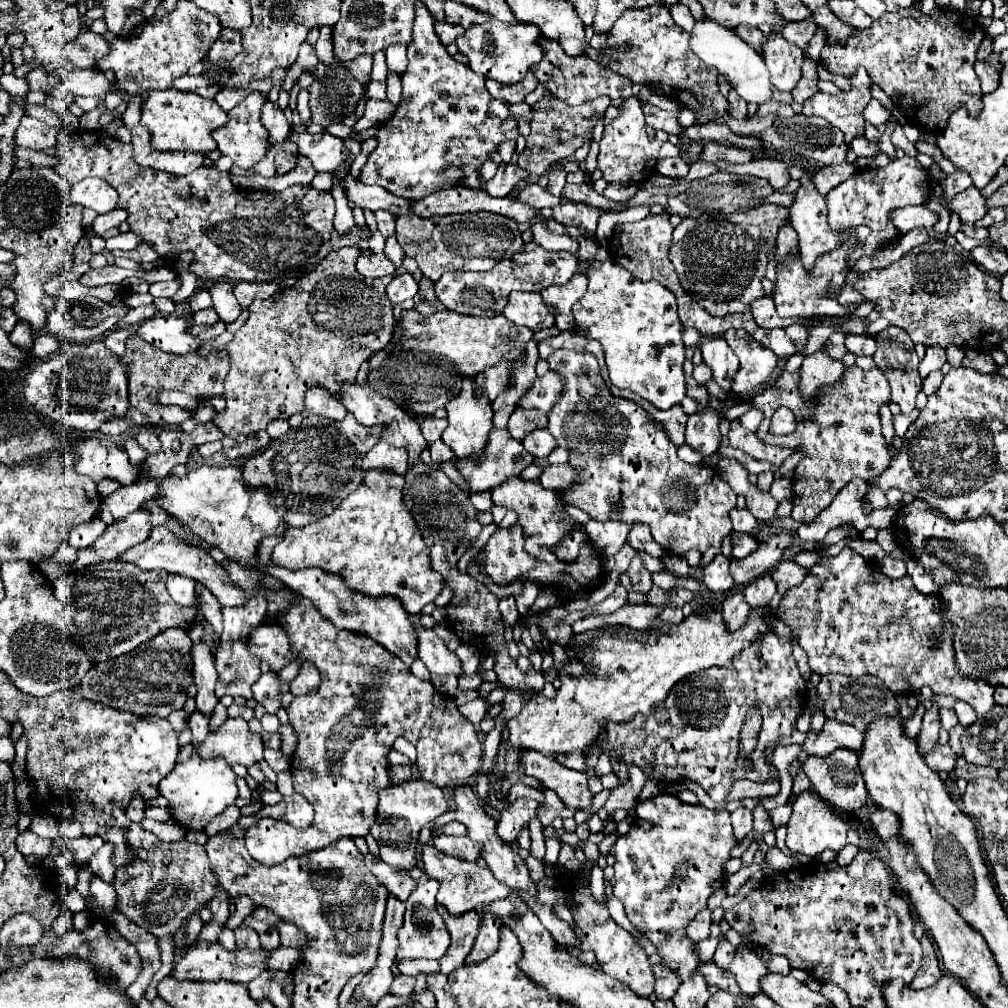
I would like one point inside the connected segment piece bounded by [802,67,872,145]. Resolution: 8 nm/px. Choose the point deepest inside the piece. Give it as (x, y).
(844, 110)

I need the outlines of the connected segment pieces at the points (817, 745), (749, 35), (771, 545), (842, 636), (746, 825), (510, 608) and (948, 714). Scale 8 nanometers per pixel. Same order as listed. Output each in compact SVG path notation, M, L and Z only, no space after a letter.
M826 719L826 725L820 733L814 731L808 733L802 749L808 755L826 757L836 749L850 749L854 753L860 753L862 747L864 747L864 735L858 729L846 723L838 723L834 719Z
M740 25L740 27L736 27L734 29L748 45L752 45L754 49L758 49L760 51L760 47L766 43L766 35L760 31L760 29L754 29L754 27L744 27L744 25Z
M786 531L770 535L768 539L760 539L760 547L752 555L744 559L732 559L730 575L734 577L734 587L744 587L750 581L778 567L778 563L782 561L784 549L792 543L792 537L794 533L786 533Z
M844 547L838 555L824 557L818 565L814 565L800 585L784 593L778 611L790 611L790 617L784 621L792 629L792 635L798 639L800 647L808 653L810 669L818 675L874 675L882 679L892 693L930 687L938 695L952 695L970 703L976 709L978 719L984 719L984 715L994 705L994 687L984 679L962 675L958 669L954 653L954 625L942 615L940 595L920 593L908 575L900 579L886 577L880 573L880 567L874 561L864 561L850 547Z
M740 807L732 813L732 827L734 827L734 833L738 837L738 841L742 841L748 833L752 833L752 825L754 823L754 817L752 817L752 811L746 809L746 807Z
M512 595L500 599L500 615L502 615L502 623L504 625L514 627L518 623L520 615L518 615L518 609L516 609L516 603L514 603L514 597Z
M940 709L940 723L942 723L942 729L950 731L958 723L956 713L952 709Z

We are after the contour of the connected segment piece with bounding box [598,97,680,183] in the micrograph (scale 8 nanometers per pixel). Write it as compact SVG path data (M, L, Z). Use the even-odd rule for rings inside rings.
M636 97L626 99L620 106L620 117L614 119L602 135L600 141L600 155L598 155L598 169L604 173L606 181L622 181L622 183L642 183L648 179L658 161L664 157L678 157L678 147L670 141L658 141L656 137L648 137L645 130L645 117ZM614 127L614 129L610 129ZM610 133L610 139L606 137Z

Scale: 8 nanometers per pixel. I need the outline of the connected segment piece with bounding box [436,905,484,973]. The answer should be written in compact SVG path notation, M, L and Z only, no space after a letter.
M438 905L436 909L442 915L442 919L446 923L446 929L452 937L450 949L448 949L446 957L440 961L440 967L442 967L442 971L452 973L458 967L462 967L466 955L470 953L470 949L474 945L474 939L478 935L478 929L480 929L484 909L474 909L474 911L468 911L464 915L460 915L460 917L450 915L448 909L444 909L442 905Z

